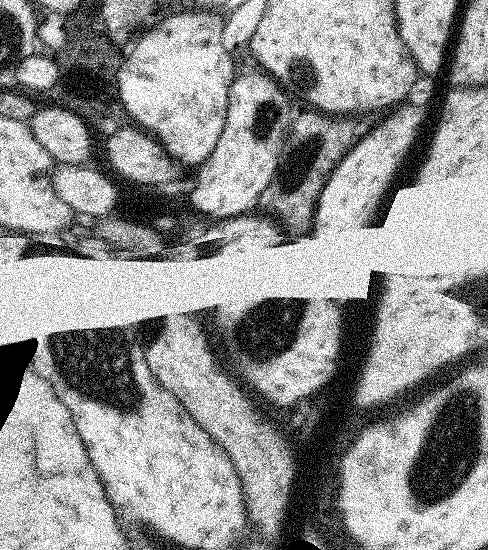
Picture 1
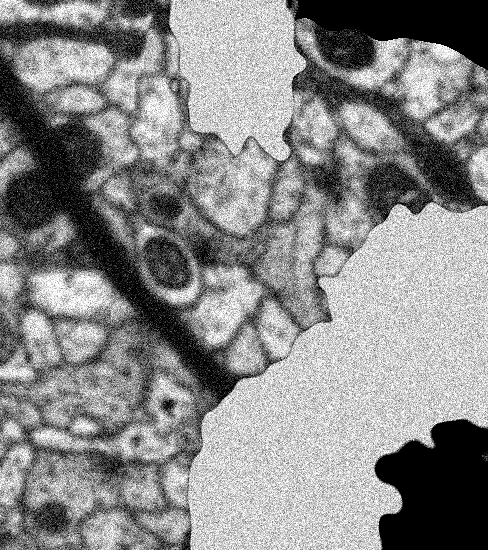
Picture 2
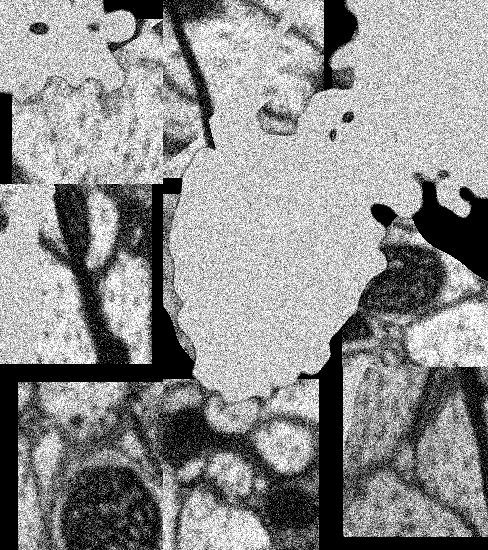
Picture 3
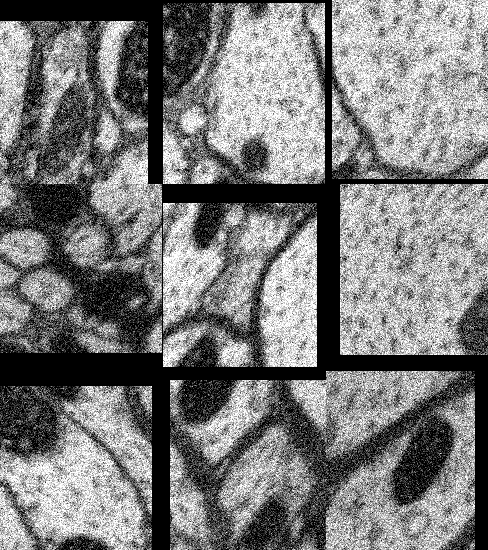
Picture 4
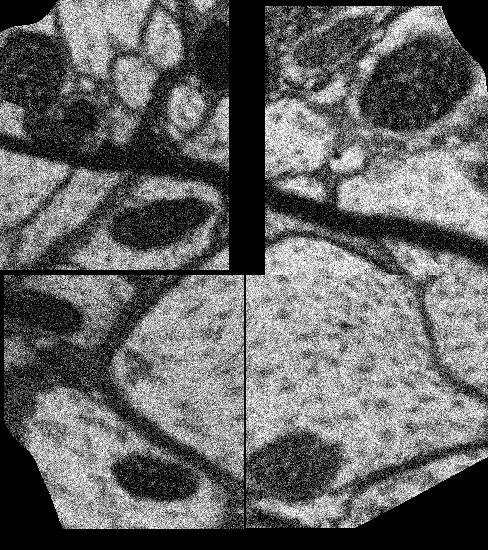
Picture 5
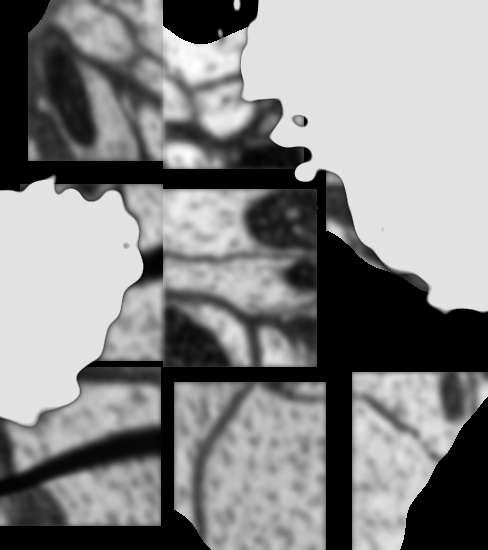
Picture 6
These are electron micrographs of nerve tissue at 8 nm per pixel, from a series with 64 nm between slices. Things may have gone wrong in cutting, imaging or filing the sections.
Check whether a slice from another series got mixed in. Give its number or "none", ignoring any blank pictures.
2

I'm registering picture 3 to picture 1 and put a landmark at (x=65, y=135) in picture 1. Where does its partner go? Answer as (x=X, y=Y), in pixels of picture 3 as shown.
(x=269, y=447)

